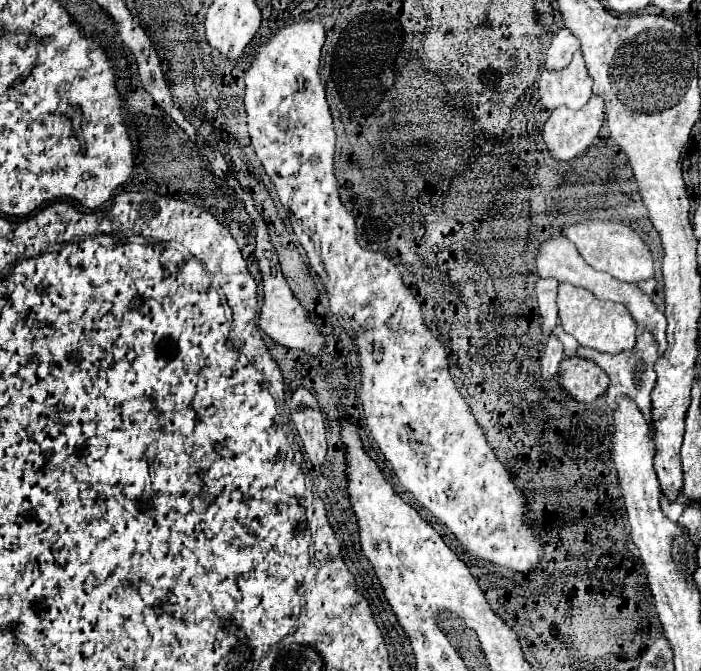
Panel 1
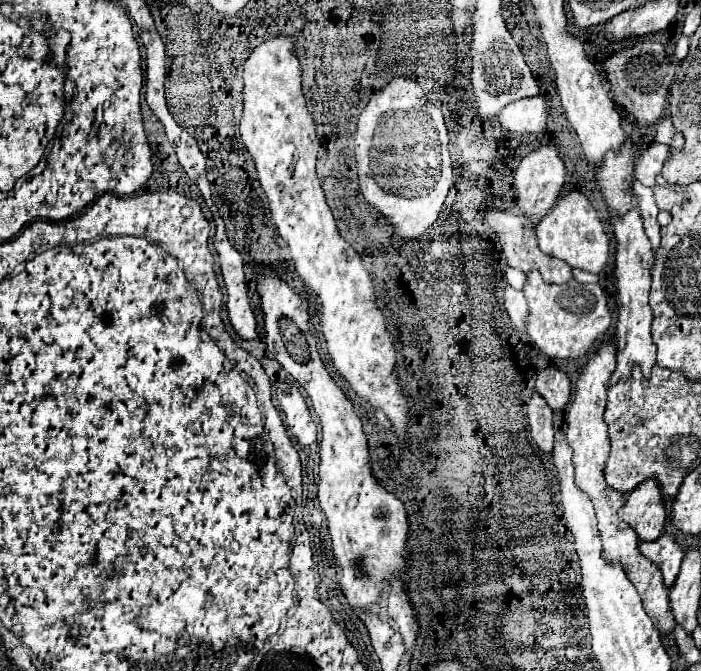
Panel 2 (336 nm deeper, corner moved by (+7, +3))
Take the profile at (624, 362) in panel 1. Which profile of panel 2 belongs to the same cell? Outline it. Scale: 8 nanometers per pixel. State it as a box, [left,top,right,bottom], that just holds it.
[633,180,661,248]

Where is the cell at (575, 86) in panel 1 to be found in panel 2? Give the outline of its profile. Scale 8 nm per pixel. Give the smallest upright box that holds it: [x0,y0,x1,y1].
[499,96,547,134]

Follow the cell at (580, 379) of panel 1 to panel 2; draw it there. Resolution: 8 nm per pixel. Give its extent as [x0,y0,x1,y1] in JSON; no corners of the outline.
[535,366,571,410]

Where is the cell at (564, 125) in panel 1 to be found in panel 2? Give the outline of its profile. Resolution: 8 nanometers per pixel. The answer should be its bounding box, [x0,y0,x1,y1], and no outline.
[515,144,565,224]

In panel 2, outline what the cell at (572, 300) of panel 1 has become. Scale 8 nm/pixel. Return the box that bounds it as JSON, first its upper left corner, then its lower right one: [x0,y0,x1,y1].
[523,270,611,358]

